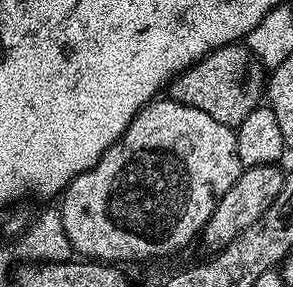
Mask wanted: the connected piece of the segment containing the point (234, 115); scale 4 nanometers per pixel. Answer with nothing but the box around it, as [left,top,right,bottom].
[167,42,266,129]

